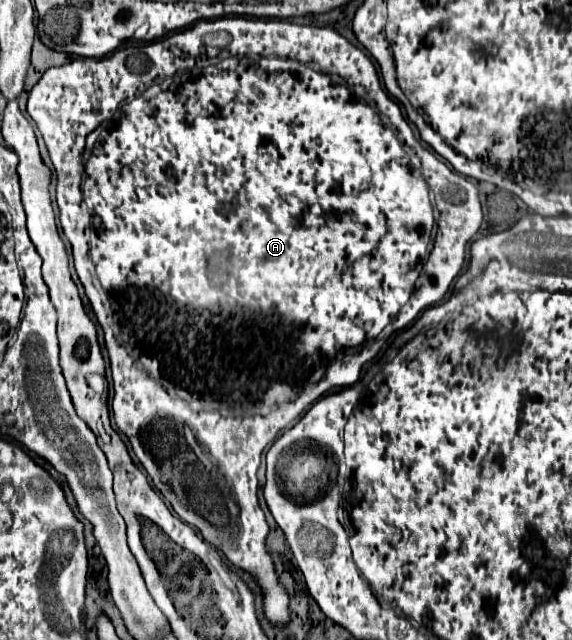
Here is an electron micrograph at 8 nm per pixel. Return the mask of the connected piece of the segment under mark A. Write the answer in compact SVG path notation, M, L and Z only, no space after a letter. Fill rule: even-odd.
M241 16L217 18L217 20L203 20L203 22L197 22L195 26L187 28L187 30L183 30L183 32L179 30L179 32L171 34L171 36L165 38L165 40L157 40L157 42L151 42L151 44L133 42L133 44L129 44L129 46L125 46L125 48L115 50L111 56L97 58L97 60L96 58L75 58L71 60L71 62L63 64L63 66L49 68L49 70L41 76L41 80L33 86L33 90L31 90L29 100L27 100L27 112L29 112L29 116L31 116L31 118L37 122L37 126L39 126L39 132L41 132L41 136L43 136L43 140L45 140L45 146L47 146L47 150L49 150L49 156L51 156L51 162L53 162L53 168L55 168L55 174L57 174L55 192L57 192L57 206L59 206L59 222L61 222L63 234L65 234L67 240L71 242L75 272L77 272L77 276L79 276L79 280L81 280L81 284L83 284L83 288L85 288L85 294L87 294L87 298L89 298L89 304L91 304L91 308L95 310L97 320L99 320L99 324L101 324L101 328L103 328L103 332L105 332L105 346L107 346L109 360L111 360L113 388L115 388L115 396L113 396L113 418L115 418L115 424L117 424L119 432L127 436L127 440L129 440L129 444L131 444L135 456L137 456L139 462L141 462L141 466L143 466L145 472L151 476L155 488L169 500L169 504L171 504L173 510L179 514L179 518L181 518L183 522L187 522L189 526L197 528L197 532L199 532L209 544L213 544L215 548L219 548L219 550L227 556L227 560L229 560L231 564L235 564L237 568L243 568L243 570L251 572L251 574L257 578L257 582L261 584L261 588L263 588L263 594L265 594L265 614L267 614L267 618L269 618L273 624L287 624L287 622L289 622L289 610L287 610L287 606L289 606L289 596L287 596L285 588L279 584L279 580L277 580L277 576L275 576L275 570L273 570L273 560L271 560L271 556L269 556L267 550L265 550L265 538L267 538L267 534L269 534L269 526L267 526L267 522L265 522L263 510L259 508L259 482L257 478L259 462L261 462L261 452L265 450L267 444L271 444L271 442L277 438L277 434L279 434L281 430L285 430L289 424L293 424L293 422L303 414L303 410L307 410L321 394L325 394L327 388L331 390L331 388L335 388L335 386L353 386L353 384L359 380L359 376L361 376L361 368L379 354L393 332L407 328L411 322L417 320L417 316L419 316L425 308L429 308L429 306L433 306L435 302L441 302L441 300L445 298L449 286L453 284L453 280L461 274L461 270L463 270L463 266L465 266L467 244L473 240L473 236L477 234L477 230L479 230L479 226L481 226L481 222L483 222L483 210L481 210L477 186L471 184L471 182L469 182L467 178L463 178L461 174L451 172L449 166L447 166L443 160L439 160L435 154L431 154L431 152L425 150L423 146L421 146L421 166L423 166L423 174L413 166L413 160L411 160L409 152L403 148L403 142L409 144L413 150L419 150L419 148L417 148L419 144L415 142L415 136L413 136L409 124L403 120L399 106L397 106L397 104L389 98L389 94L381 88L379 75L375 66L373 66L373 62L371 62L369 56L365 56L355 44L351 44L347 38L343 38L341 34L337 34L335 30L331 30L331 28L327 28L327 26L323 26L323 28L317 28L317 26L299 26L299 24L281 22L281 20L253 20L253 18L241 18ZM219 30L229 32L231 38L233 38L231 44L225 48L231 56L221 58L221 62L209 64L209 66L207 66L207 64L195 64L195 62L201 58L201 54L207 52L207 46L203 44L201 38L203 38L205 34L209 34L209 32L219 32ZM103 120L107 120L107 122L113 120L113 134L111 134L111 136L103 136L103 140L97 141L95 144L96 147L92 153L93 155L91 155L89 160L84 164L85 180L82 184L81 194L81 192L79 192L79 182L81 182L81 178L83 178L81 152L83 152L83 146L85 146L85 138L87 138L87 134L93 132ZM427 184L429 184L429 188L435 192L435 200L437 200L437 210L439 210L439 220L437 220L437 224L439 224L439 236L437 236L437 242L433 244L433 250L431 250L431 254L429 254L429 258L427 258L427 262L425 262L425 266L423 266L423 260L425 260L425 256L427 256L427 246L429 246L429 242L431 242L431 230L433 230L433 226L435 226L433 204L431 204L431 200L429 200L429 188L427 188ZM91 260L93 260L93 264L95 264L97 278L99 278L101 286L103 286L107 292L101 290L101 286L93 284L93 278L91 278ZM127 344L129 344L131 352L137 352L137 362L135 362L135 356L133 356L133 354L127 354ZM157 418L181 420L181 422L187 424L191 430L173 430L173 422L157 422ZM203 448L205 448L205 454L209 454L209 458L203 460L203 464L201 464L201 450L203 450ZM225 480L231 484L231 502L229 502L229 504L225 504Z

